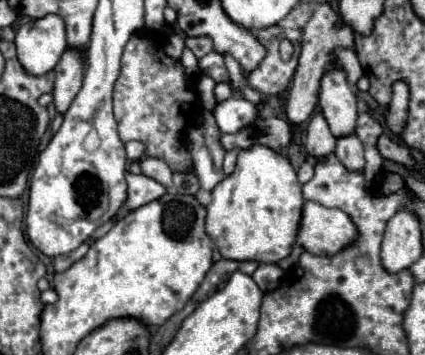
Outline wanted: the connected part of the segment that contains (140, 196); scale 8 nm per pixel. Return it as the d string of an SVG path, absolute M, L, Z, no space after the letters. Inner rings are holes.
M127 173L127 185L129 185L129 197L125 201L125 205L119 209L119 217L123 217L125 213L149 203L149 201L155 201L159 199L167 187L161 185L159 181L147 177L147 175L133 175L133 173Z

